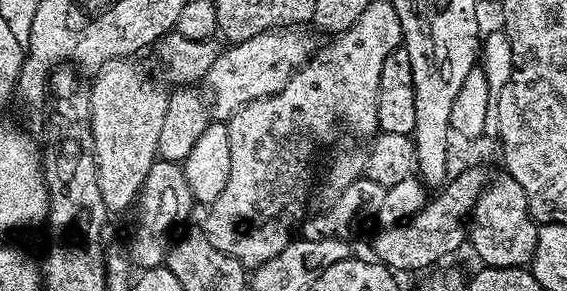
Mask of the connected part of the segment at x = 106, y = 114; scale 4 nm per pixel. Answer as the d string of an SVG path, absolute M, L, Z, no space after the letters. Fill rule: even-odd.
M123 61L107 64L102 74L94 80L94 82L96 81L95 85L90 88L90 92L95 96L99 156L101 157L101 165L105 165L101 172L101 179L106 181L103 189L107 191L108 202L117 205L121 210L123 204L131 207L136 202L149 169L157 162L159 153L157 141L161 138L161 125L165 122L165 109L167 108L166 98L162 94L160 96L150 95L143 88L142 81L134 79L127 72L127 65ZM115 136L119 140L114 145L113 137ZM110 165L113 165L113 173L115 171L115 177L119 181L110 179Z

